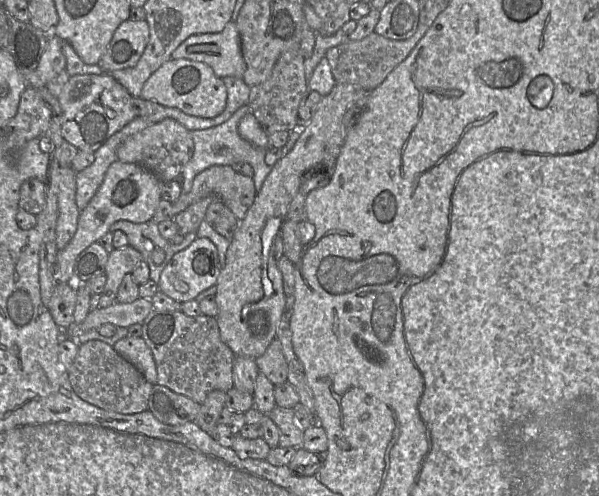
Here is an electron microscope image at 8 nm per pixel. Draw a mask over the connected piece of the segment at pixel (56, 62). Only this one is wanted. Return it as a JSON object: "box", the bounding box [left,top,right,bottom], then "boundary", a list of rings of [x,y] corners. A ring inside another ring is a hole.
{"box":[28,34,66,88],"boundary":[[[48,34],[47,47],[42,54],[36,71],[30,75],[28,85],[34,88],[47,83],[66,67],[66,58],[62,52],[64,41],[54,34]]]}

